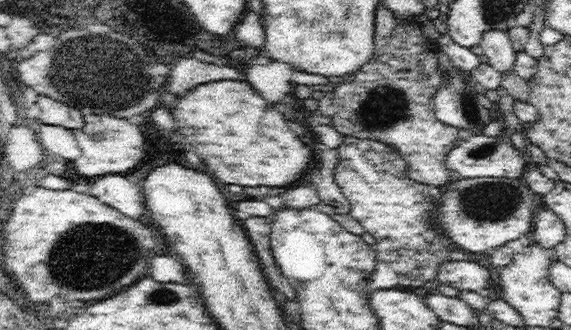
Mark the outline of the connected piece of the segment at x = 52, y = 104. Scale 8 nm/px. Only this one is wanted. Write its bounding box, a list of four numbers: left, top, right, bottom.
[36,95,84,129]

